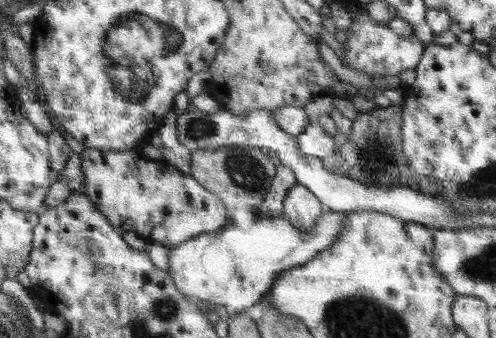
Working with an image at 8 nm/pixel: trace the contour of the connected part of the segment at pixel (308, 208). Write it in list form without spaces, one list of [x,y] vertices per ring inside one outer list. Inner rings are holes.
[[[295,184],[283,203],[283,217],[298,228],[308,230],[318,222],[324,206],[304,185]]]

